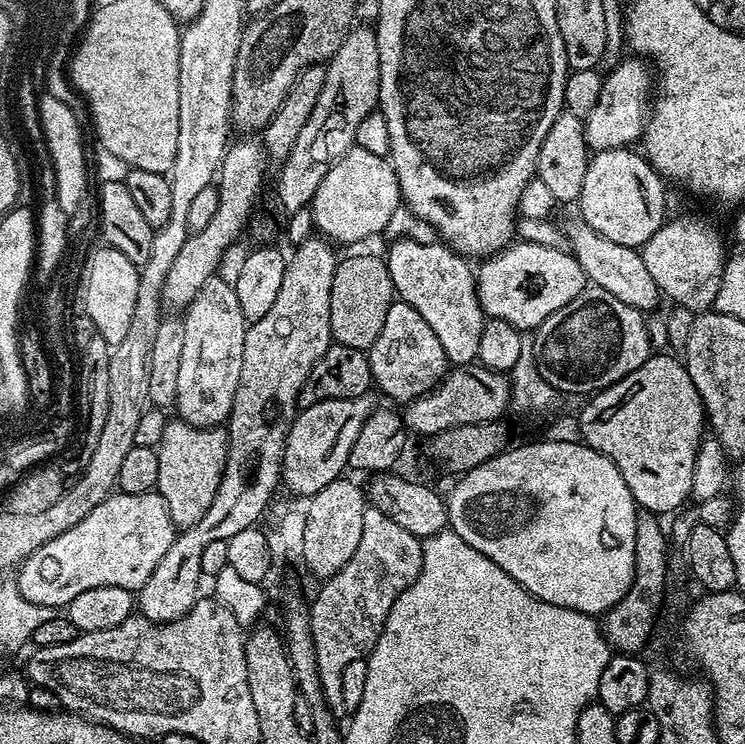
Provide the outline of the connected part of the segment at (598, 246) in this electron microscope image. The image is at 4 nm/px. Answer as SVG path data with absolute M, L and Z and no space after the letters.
M573 218L566 227L567 237L573 242L572 252L576 260L582 266L585 277L595 287L606 290L606 294L614 294L614 298L618 298L618 302L626 302L626 306L634 306L639 312L648 314L656 304L656 299L661 299L662 294L658 290L658 286L654 282L654 278L650 278L650 274L646 271L646 262L642 262L640 252L630 246L618 246L618 242L610 242L610 238L602 238L595 230L586 223L585 220Z

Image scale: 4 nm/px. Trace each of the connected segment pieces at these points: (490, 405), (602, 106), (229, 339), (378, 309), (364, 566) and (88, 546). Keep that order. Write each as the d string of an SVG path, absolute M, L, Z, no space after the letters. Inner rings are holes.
M456 366L449 371L448 375L436 385L432 391L420 396L417 400L403 409L402 419L404 427L409 433L417 432L423 438L437 436L439 432L445 432L458 426L470 426L471 424L491 424L501 419L504 411L508 412L511 398L511 386L509 377L502 372L492 372L483 366Z
M621 59L612 68L614 69L613 72L604 76L602 94L598 96L597 105L594 106L594 110L588 116L583 117L584 137L593 153L605 152L608 148L627 148L635 145L635 140L637 143L643 137L644 125L647 124L650 115L650 101L654 96L654 72L643 59L631 59Z
M213 278L188 305L182 319L186 326L186 343L182 349L182 366L178 370L178 394L174 412L195 428L215 428L227 421L234 406L238 378L242 378L242 346L248 324L238 306L238 294L231 283Z
M348 256L337 263L334 286L330 286L330 330L333 341L342 346L367 350L374 346L386 313L397 299L387 259L376 256Z
M365 511L362 542L354 550L354 558L330 579L319 585L320 593L310 600L308 621L314 634L314 654L318 654L318 678L322 678L322 694L333 712L345 711L342 702L342 674L350 662L362 660L376 648L384 629L388 611L397 596L413 584L422 570L421 537L410 534L386 514Z
M153 490L146 494L126 494L117 491L107 496L78 526L70 526L58 538L46 542L43 546L19 565L20 578L15 579L15 585L20 590L20 596L38 606L46 606L53 610L63 609L78 594L86 590L94 590L97 586L122 586L129 590L139 590L154 574L154 566L158 566L162 554L170 550L170 546L176 541L178 529L172 522L168 503L160 496L159 492Z

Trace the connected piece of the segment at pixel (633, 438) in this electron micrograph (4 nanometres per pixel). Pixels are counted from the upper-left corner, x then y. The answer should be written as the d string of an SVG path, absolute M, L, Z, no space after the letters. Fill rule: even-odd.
M666 354L649 356L638 370L595 393L587 401L589 404L578 412L583 443L611 458L614 466L618 466L618 474L626 478L626 486L630 486L630 494L637 505L653 514L672 512L684 499L687 501L691 497L695 456L706 432L704 404L698 390L694 390L694 382L690 382L690 374L677 357L675 360L662 355Z

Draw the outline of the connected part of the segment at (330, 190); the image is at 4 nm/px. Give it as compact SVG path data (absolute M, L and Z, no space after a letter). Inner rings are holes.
M354 146L332 167L330 174L322 178L322 186L318 186L314 194L310 211L316 223L315 231L333 245L341 246L340 244L360 244L371 236L378 234L380 236L390 222L390 216L401 204L398 178L394 174L391 163L385 157L370 154L370 150L362 150Z

